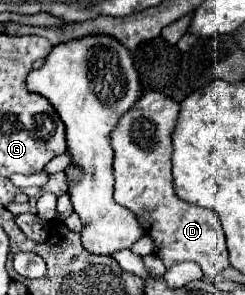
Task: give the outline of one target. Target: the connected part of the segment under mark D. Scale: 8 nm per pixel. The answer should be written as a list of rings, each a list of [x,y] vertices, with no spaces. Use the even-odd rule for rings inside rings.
[[[147,91],[133,109],[119,119],[111,141],[115,151],[115,201],[137,217],[145,235],[153,239],[157,247],[155,255],[165,263],[165,267],[193,261],[203,269],[205,279],[213,279],[229,267],[223,225],[213,211],[179,199],[173,189],[171,133],[179,111],[181,105],[177,101],[163,93]]]

